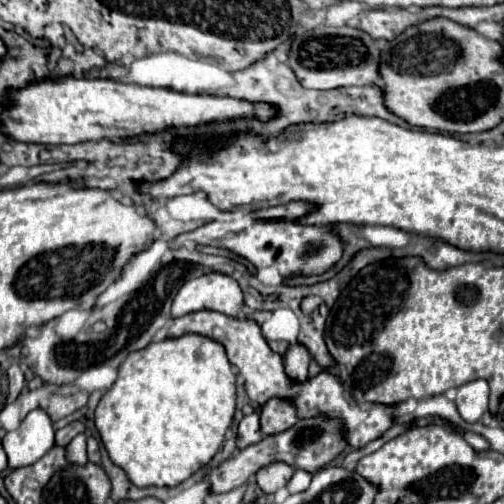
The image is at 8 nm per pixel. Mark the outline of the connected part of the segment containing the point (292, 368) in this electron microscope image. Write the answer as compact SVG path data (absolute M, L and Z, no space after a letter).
M300 344L290 346L290 350L284 356L284 370L286 376L298 384L306 382L308 378L308 364L310 364L310 354L306 348L302 348Z

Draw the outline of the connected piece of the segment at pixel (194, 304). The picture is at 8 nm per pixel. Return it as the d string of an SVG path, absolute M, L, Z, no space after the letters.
M206 274L186 282L174 298L172 316L184 316L198 310L216 310L238 318L244 306L244 294L238 282L226 274Z

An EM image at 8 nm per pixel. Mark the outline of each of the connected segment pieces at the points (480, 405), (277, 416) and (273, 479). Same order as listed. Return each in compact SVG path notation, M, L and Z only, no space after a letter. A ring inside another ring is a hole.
M472 380L458 388L456 394L456 406L460 416L474 424L482 418L482 414L488 410L488 382L486 380Z
M270 398L260 412L260 428L264 436L280 434L288 430L290 426L296 424L296 420L298 420L296 408L292 400L286 400L286 398Z
M274 462L266 468L260 468L256 474L256 480L258 480L258 486L262 488L262 492L274 494L276 490L284 488L290 482L292 474L294 474L292 466L282 464L282 462Z

